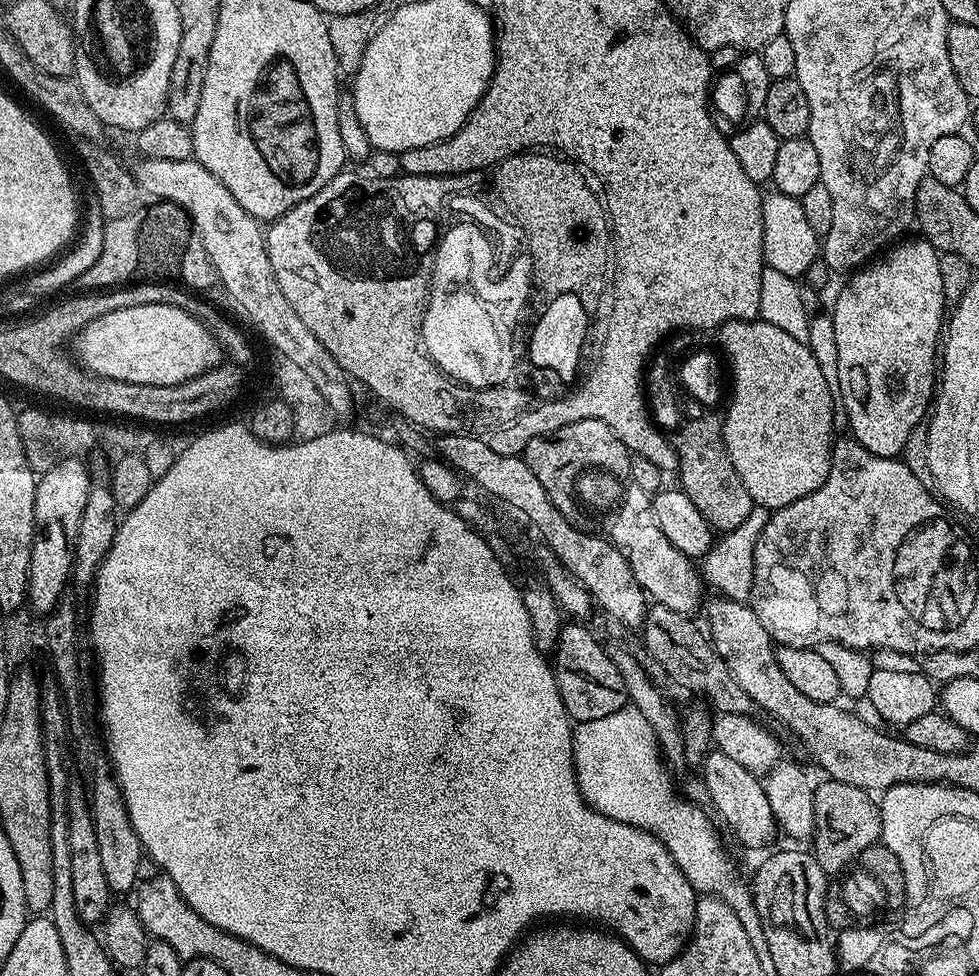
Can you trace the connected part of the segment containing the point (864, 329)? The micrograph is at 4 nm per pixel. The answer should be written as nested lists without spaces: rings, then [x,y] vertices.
[[[905,239],[889,247],[879,258],[861,267],[830,309],[838,345],[838,382],[848,415],[848,428],[853,439],[878,457],[897,457],[910,434],[919,427],[922,413],[928,411],[932,400],[932,346],[942,340],[942,325],[946,320],[941,253],[929,240],[915,239]]]

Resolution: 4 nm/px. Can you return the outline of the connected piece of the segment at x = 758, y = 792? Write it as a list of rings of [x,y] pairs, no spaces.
[[[718,750],[709,751],[702,765],[704,788],[716,807],[716,812],[728,823],[728,828],[748,848],[760,848],[778,835],[777,822],[771,813],[770,803],[763,792],[761,777],[738,766],[734,758]]]

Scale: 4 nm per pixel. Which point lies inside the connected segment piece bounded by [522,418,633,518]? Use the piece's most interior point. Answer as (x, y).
(557, 459)

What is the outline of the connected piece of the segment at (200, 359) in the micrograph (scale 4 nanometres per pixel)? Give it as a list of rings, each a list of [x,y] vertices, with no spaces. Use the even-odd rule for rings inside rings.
[[[136,305],[114,310],[87,324],[75,335],[74,343],[79,366],[93,376],[154,386],[184,383],[210,371],[222,360],[222,349],[211,331],[178,305]]]

